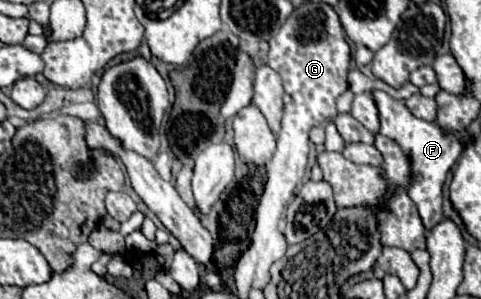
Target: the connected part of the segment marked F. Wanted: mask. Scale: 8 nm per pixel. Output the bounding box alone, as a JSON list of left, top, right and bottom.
[372,90,462,230]

